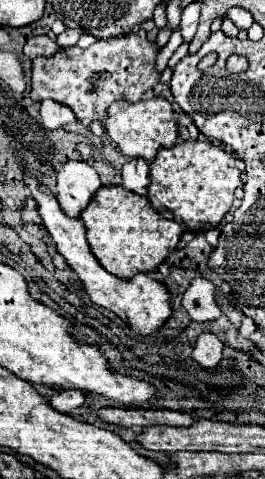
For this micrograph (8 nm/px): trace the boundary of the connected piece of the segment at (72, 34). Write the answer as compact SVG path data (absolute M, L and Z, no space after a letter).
M65 29L61 35L57 35L57 45L59 45L59 47L71 47L71 45L77 45L81 33L83 33L81 29Z

